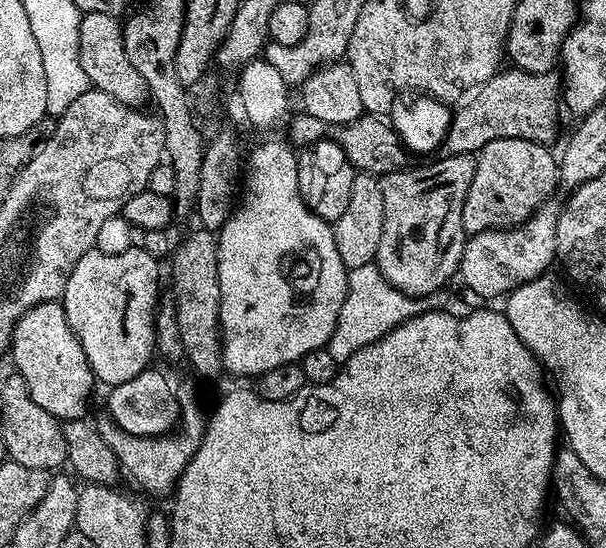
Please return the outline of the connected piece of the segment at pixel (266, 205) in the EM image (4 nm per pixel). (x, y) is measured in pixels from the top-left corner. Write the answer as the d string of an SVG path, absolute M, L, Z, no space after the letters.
M277 138L251 151L239 201L217 234L221 365L228 373L249 380L283 364L300 363L307 352L328 347L347 292L349 276L335 248L332 225L315 216L301 199L297 155L288 141Z

